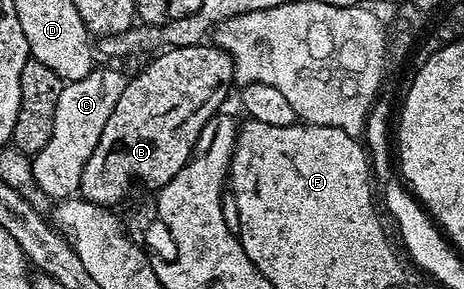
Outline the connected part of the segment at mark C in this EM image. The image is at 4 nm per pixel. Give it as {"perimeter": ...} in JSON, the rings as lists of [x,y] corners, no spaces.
{"perimeter":[[[108,67],[94,68],[84,79],[67,82],[58,97],[54,131],[42,151],[33,156],[33,175],[37,185],[50,198],[63,200],[79,192],[82,169],[101,139],[102,130],[125,90],[127,76]]]}

